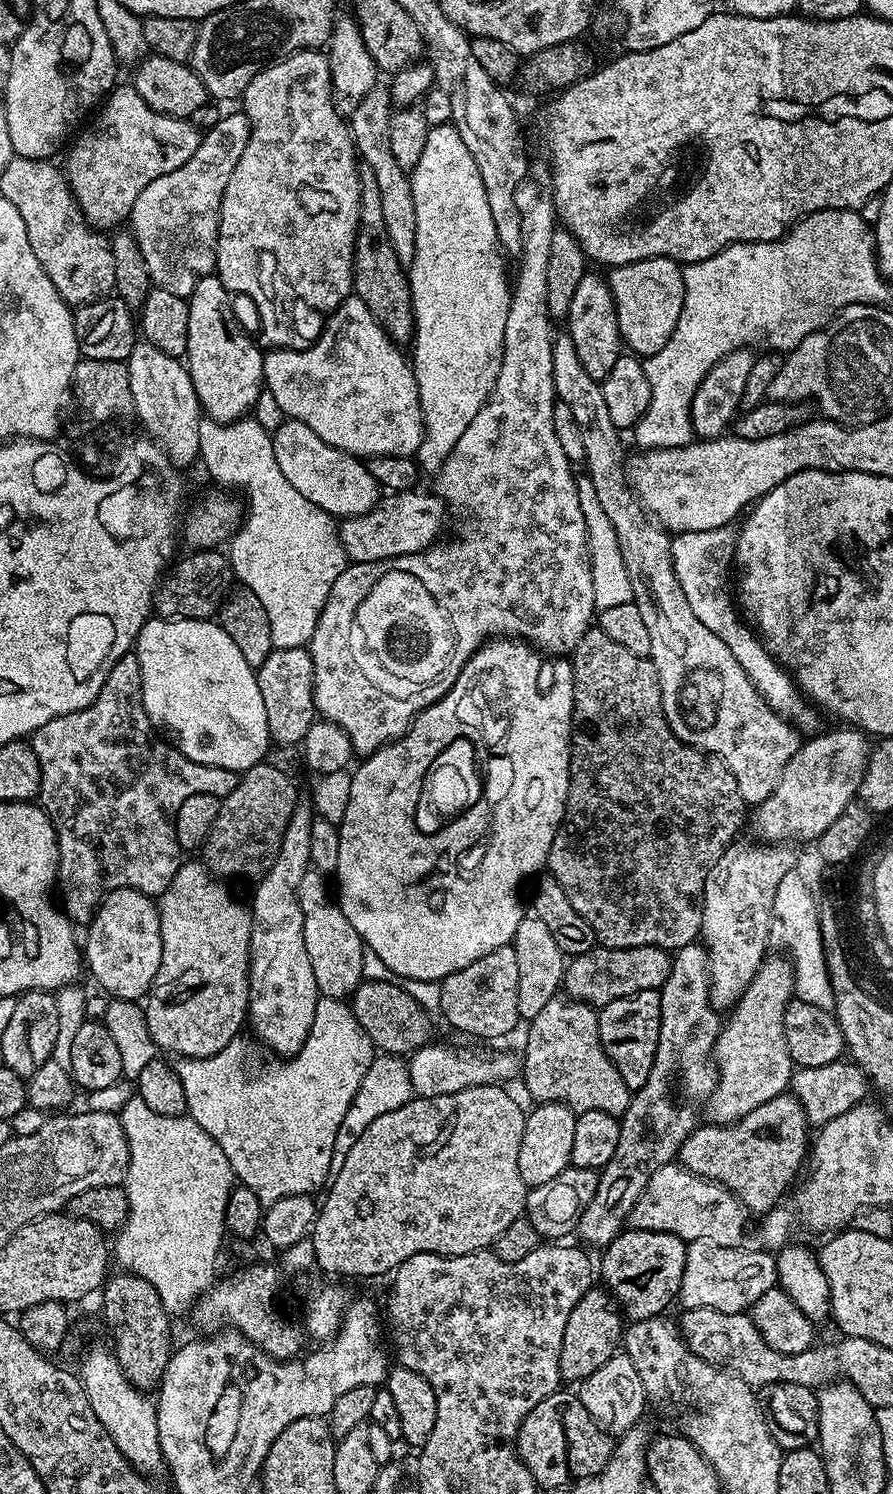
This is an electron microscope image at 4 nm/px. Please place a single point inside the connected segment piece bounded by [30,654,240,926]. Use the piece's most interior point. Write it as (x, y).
(111, 785)

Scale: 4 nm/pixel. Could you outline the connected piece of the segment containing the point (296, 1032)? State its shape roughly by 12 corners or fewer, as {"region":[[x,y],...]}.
{"region":[[297,803],[250,899],[248,1018],[291,1058],[321,998],[300,883],[311,803]]}

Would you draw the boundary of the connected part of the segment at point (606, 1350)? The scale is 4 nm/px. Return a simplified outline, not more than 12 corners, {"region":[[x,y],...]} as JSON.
{"region":[[589,1288],[570,1310],[561,1381],[617,1355],[625,1329],[611,1295]]}

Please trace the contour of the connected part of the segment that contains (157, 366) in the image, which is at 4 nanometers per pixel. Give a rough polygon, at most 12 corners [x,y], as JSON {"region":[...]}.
{"region":[[137,342],[132,412],[169,461],[200,455],[187,363]]}

